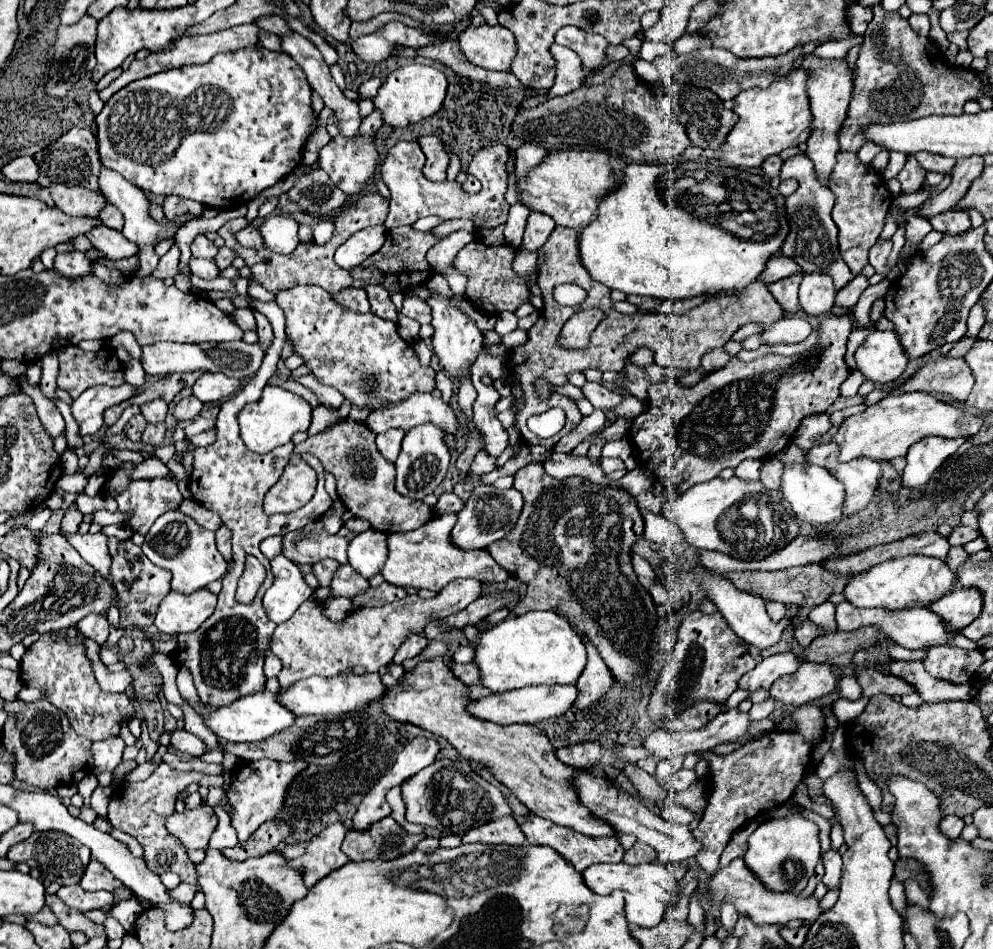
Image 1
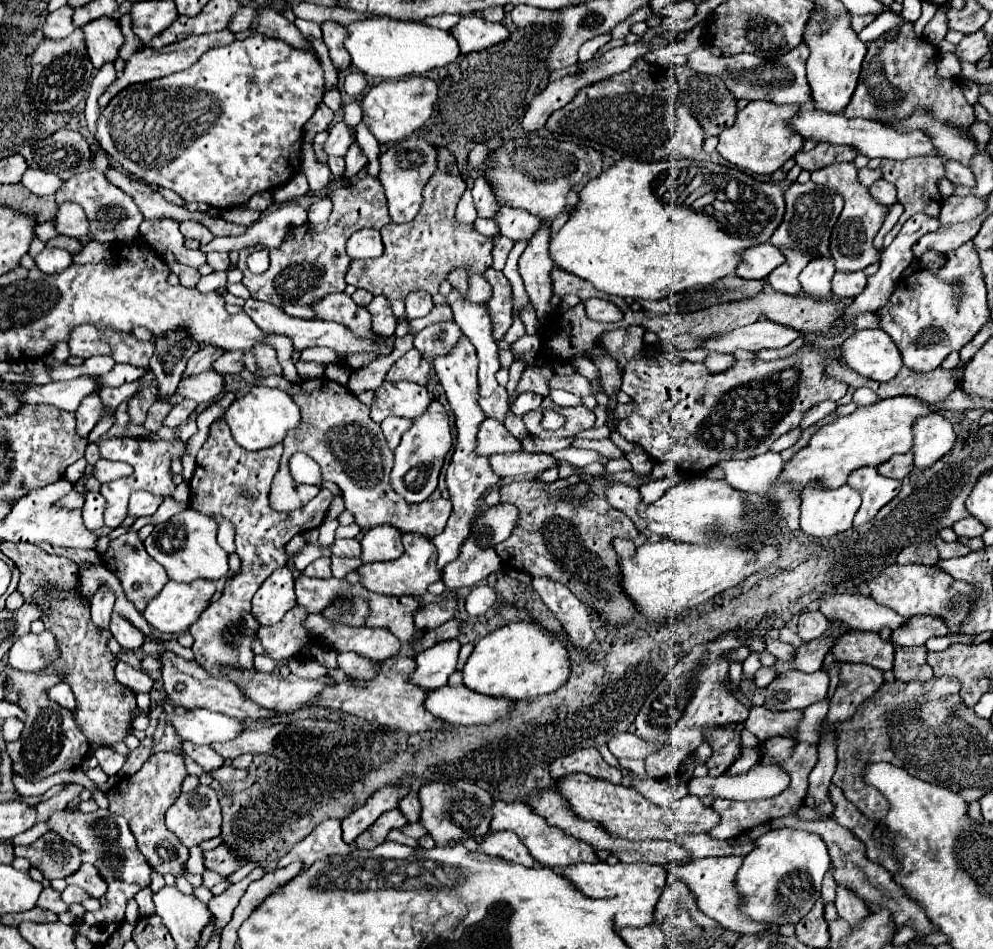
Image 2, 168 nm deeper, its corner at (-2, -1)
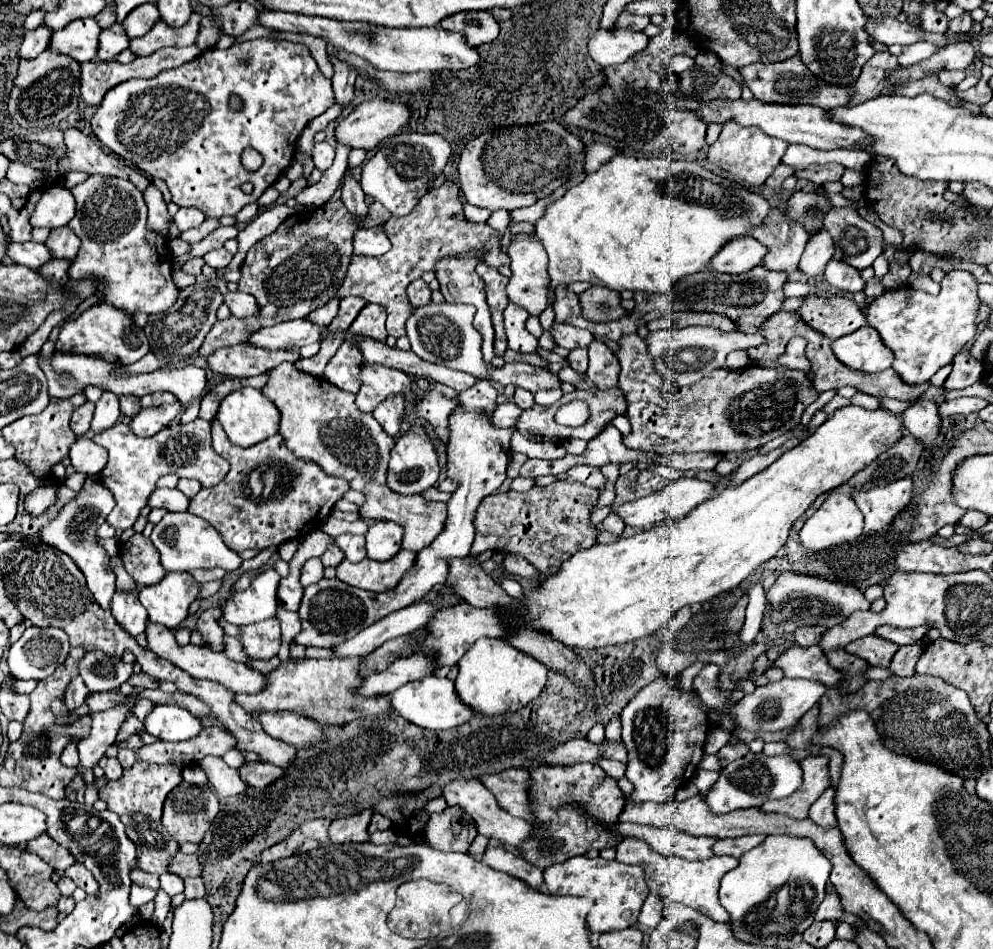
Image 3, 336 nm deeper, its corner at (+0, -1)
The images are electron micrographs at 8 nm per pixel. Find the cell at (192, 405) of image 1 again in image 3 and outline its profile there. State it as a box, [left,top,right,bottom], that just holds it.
[130,403,182,437]

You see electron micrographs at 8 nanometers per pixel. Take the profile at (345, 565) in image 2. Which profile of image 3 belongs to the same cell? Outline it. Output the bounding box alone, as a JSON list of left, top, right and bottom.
[320,545,344,567]

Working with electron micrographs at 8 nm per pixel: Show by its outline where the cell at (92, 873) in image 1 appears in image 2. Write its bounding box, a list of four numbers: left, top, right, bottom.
[66,863,106,899]

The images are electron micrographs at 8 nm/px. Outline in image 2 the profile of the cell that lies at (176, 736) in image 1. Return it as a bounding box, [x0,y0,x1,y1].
[182,741,222,773]

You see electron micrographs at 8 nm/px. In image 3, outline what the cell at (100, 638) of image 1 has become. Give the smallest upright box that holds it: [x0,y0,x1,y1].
[40,477,116,609]

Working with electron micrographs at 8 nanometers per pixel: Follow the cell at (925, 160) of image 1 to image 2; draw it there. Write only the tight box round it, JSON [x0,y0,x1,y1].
[946,161,976,187]

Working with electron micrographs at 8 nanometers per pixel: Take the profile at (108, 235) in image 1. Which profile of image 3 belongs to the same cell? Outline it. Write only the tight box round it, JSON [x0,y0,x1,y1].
[30,185,76,229]

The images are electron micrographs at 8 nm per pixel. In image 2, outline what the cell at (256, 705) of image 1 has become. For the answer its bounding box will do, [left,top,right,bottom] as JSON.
[170,709,246,745]

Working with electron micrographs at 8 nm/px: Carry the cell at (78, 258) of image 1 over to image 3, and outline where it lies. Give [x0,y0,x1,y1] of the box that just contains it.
[8,243,52,269]

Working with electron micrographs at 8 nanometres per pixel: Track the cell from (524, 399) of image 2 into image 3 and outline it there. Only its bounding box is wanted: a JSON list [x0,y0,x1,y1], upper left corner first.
[514,389,534,409]

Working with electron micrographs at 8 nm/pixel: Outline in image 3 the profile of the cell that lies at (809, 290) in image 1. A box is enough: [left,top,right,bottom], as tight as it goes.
[800,231,834,279]

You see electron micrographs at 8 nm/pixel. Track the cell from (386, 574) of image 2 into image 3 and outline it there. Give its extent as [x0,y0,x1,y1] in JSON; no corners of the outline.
[336,549,416,591]

